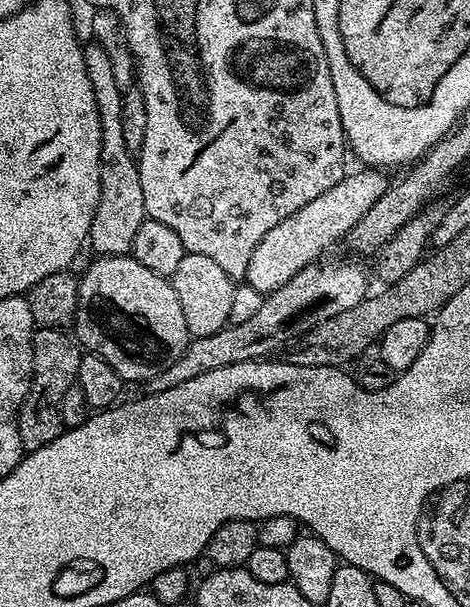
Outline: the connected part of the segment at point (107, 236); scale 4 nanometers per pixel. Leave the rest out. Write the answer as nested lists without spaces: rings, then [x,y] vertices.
[[[88,41],[83,44],[82,54],[85,59],[85,67],[88,71],[88,79],[92,82],[93,95],[96,97],[96,111],[100,115],[100,131],[102,132],[102,142],[100,143],[100,203],[96,203],[96,211],[94,212],[94,218],[92,219],[92,227],[90,228],[90,235],[88,238],[89,248],[94,248],[93,251],[98,255],[126,255],[130,253],[130,248],[132,243],[136,239],[136,231],[140,231],[140,223],[147,221],[146,208],[144,207],[144,191],[140,187],[140,171],[138,170],[138,162],[136,160],[135,154],[128,149],[126,143],[124,143],[123,136],[123,124],[122,124],[122,107],[123,107],[123,90],[121,90],[118,85],[116,85],[116,80],[114,78],[112,66],[106,51],[95,41]]]

